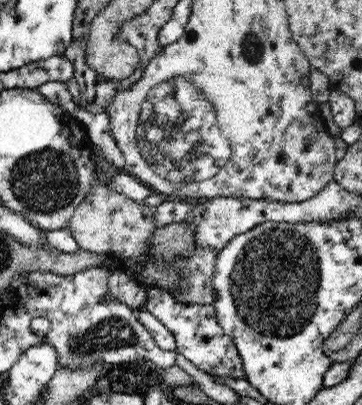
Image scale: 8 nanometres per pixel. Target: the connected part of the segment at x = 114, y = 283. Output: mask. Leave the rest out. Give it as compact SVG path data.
M120 271L109 273L107 291L116 297L118 301L133 309L139 306L143 307L148 301L146 287L142 283L130 279L126 273L120 273Z

